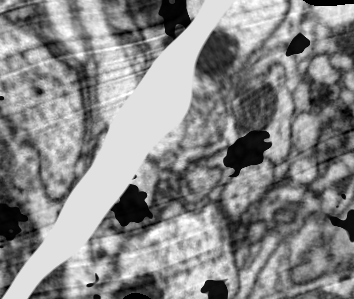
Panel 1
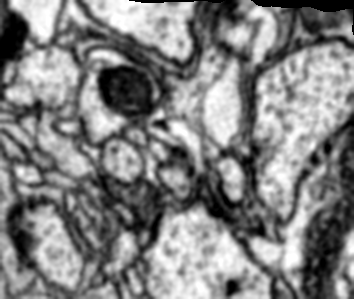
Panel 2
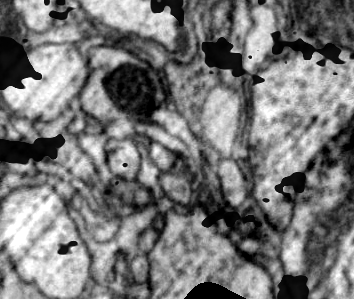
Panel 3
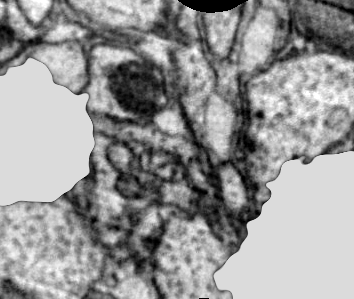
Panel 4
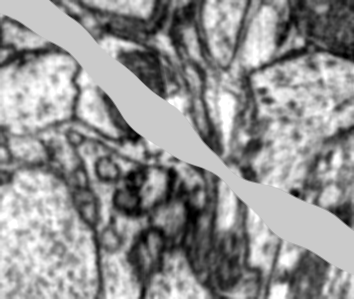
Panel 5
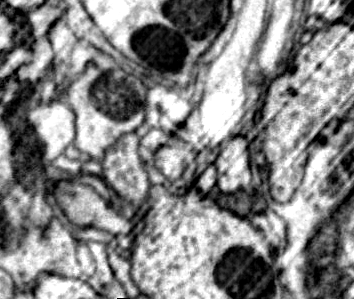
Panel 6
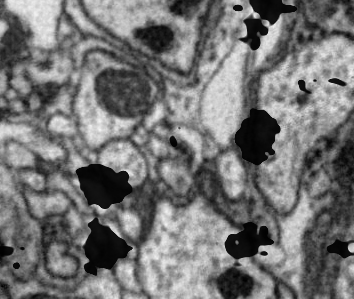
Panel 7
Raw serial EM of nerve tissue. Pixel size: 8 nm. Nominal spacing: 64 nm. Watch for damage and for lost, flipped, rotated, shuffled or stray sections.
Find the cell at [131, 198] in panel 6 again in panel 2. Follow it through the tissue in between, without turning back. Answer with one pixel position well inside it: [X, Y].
[122, 161]

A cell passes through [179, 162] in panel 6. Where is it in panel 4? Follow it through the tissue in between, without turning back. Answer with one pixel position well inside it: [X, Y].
[182, 193]

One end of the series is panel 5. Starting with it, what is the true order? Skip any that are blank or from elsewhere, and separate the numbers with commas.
5, 4, 3, 2, 7, 1, 6

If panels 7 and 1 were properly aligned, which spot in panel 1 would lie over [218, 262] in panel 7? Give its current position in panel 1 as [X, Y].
[159, 277]

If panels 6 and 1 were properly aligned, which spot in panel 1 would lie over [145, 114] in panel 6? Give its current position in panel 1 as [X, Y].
[238, 132]

